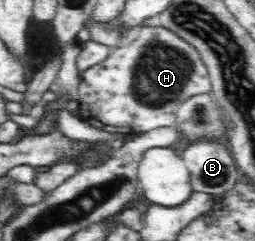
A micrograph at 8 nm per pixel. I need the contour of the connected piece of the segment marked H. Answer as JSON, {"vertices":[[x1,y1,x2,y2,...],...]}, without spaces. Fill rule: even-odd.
{"vertices":[[143,26,135,41,124,47,112,49,108,59,80,74,82,82,78,89,78,102,80,102,78,116,100,131,143,134,156,128,175,125,178,111,184,102,190,97,212,92,209,73,199,53,184,39,180,39,165,27]]}

